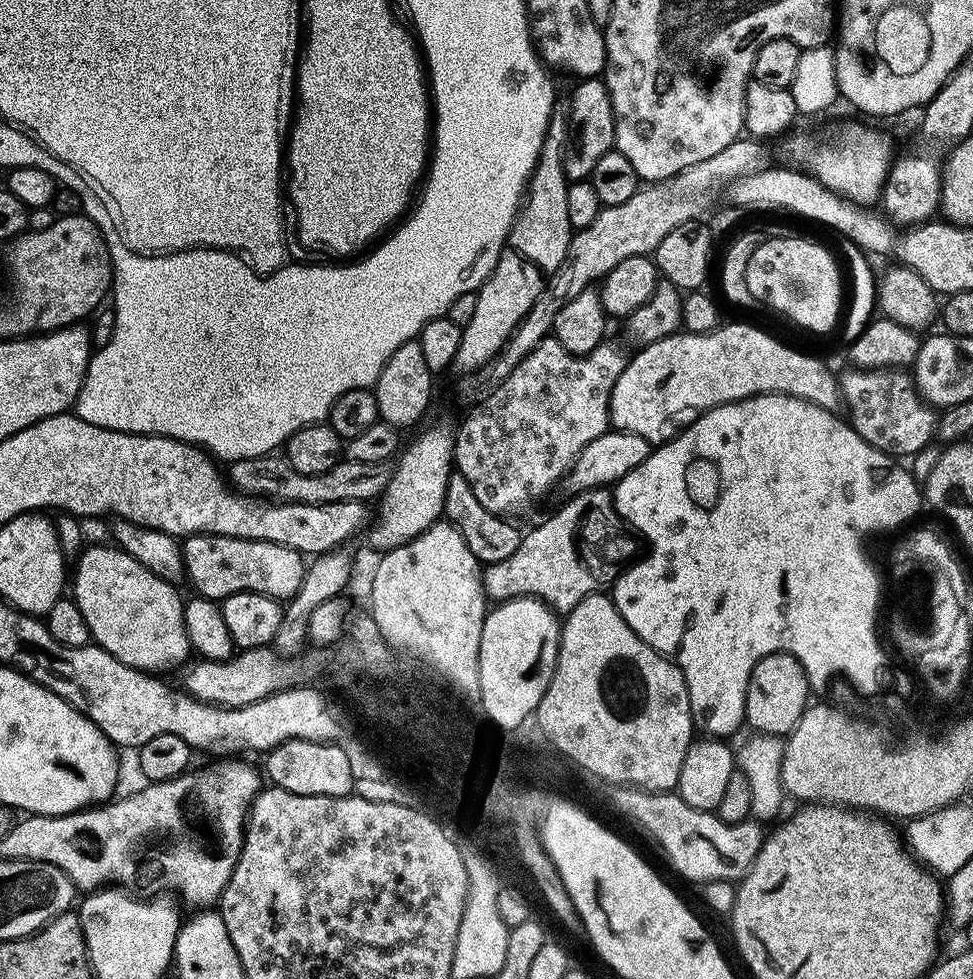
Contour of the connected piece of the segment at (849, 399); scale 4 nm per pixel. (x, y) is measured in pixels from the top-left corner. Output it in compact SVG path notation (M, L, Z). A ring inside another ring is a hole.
M891 368L851 371L838 376L842 404L845 409L848 407L847 423L866 443L893 458L911 458L933 443L937 413L920 397L907 371Z

